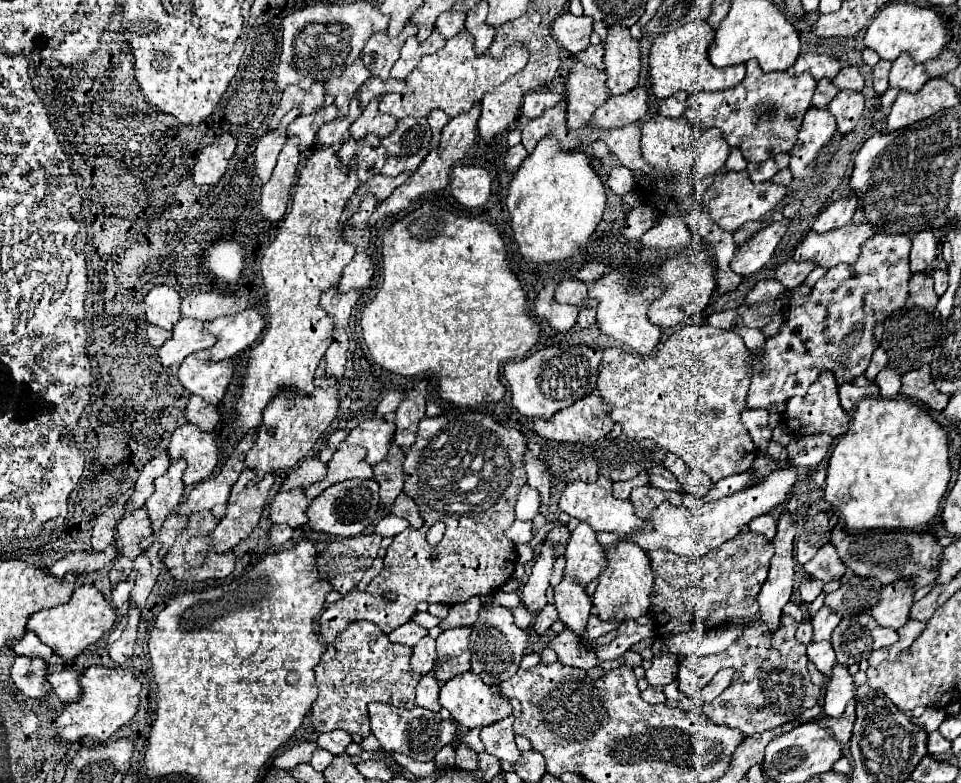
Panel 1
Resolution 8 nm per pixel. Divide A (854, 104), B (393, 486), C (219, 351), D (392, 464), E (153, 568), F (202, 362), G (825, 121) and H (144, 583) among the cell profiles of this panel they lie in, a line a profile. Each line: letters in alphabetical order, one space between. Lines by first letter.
A
B D
C
E H
F
G

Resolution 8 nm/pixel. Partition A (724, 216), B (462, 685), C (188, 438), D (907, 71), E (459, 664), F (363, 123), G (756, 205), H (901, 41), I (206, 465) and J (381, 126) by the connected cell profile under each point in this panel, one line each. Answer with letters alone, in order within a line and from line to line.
A G
B
C I
D
E
F J
H

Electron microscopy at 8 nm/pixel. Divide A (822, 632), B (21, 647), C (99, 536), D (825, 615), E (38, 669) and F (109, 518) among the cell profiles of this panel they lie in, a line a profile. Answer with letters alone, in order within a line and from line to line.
A D
B
C F
E

